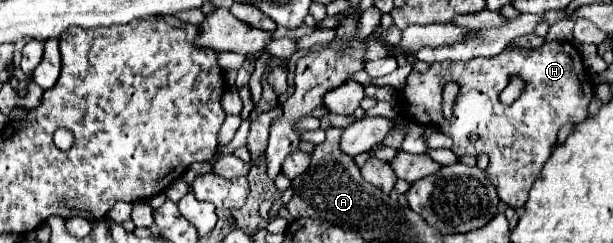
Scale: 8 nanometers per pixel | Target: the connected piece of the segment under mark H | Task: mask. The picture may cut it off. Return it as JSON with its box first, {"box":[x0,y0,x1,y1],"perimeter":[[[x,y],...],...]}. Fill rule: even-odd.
{"box":[403,41,593,209],"perimeter":[[[553,41],[545,43],[537,49],[505,49],[497,57],[489,59],[471,59],[467,63],[433,63],[427,73],[411,71],[407,77],[407,85],[403,89],[403,101],[405,109],[411,121],[423,123],[423,125],[437,125],[439,131],[449,135],[453,139],[453,153],[457,155],[477,155],[485,153],[489,157],[487,173],[497,183],[497,193],[501,201],[509,207],[521,209],[525,205],[529,187],[533,185],[533,179],[541,173],[541,167],[545,165],[545,159],[549,159],[549,151],[553,151],[553,145],[557,141],[557,131],[565,123],[581,123],[587,117],[587,105],[593,99],[593,83],[583,67],[583,59],[579,49],[573,43],[567,41]],[[509,75],[519,75],[527,85],[523,95],[513,105],[503,105],[499,101],[499,93],[509,83]],[[455,81],[459,83],[459,95],[453,107],[451,119],[443,117],[443,87],[445,83]],[[471,133],[477,135],[477,141],[471,141]]]}

